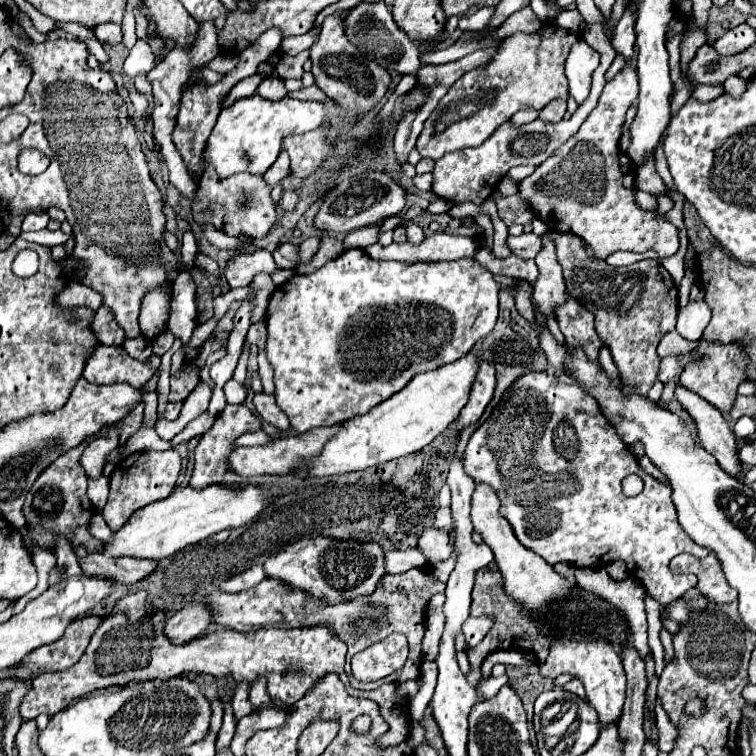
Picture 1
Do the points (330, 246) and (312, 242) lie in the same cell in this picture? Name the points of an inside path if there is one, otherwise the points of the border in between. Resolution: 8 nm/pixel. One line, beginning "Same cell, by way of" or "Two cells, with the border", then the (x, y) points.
Two cells, with the border (298, 264), (307, 264), (313, 260), (313, 257), (316, 255), (316, 252), (319, 250), (320, 247), (320, 238)

